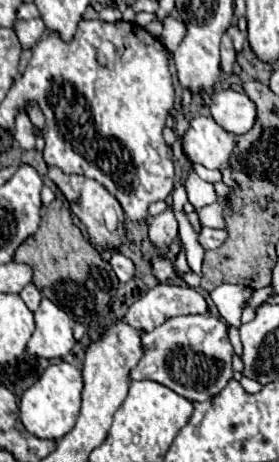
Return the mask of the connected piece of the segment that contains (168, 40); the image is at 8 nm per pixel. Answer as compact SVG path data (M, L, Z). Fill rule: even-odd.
M167 16L163 22L163 34L161 34L163 46L169 52L175 52L175 48L183 40L183 36L185 36L185 24L181 20L173 20L171 16Z

